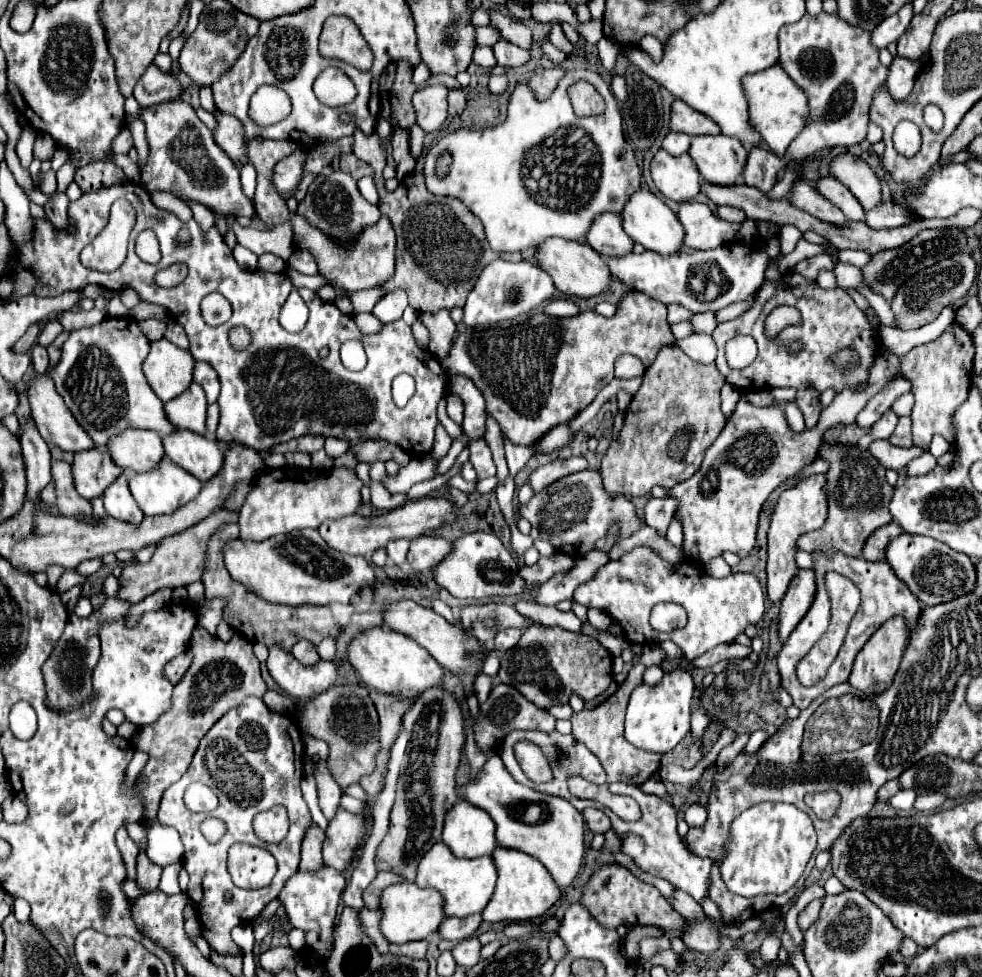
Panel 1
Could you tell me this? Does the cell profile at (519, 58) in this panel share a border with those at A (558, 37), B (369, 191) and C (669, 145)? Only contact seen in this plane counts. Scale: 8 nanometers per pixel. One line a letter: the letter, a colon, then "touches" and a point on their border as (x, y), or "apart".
A: apart
B: apart
C: apart

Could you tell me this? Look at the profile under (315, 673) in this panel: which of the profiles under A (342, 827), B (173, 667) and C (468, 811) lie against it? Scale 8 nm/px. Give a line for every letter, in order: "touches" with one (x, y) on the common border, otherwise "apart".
A: apart
B: apart
C: apart

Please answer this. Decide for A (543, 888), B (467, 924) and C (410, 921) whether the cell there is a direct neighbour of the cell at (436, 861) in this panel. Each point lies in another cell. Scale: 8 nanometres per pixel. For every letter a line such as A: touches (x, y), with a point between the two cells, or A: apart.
A: touches (495, 883)
B: touches (463, 916)
C: touches (438, 892)

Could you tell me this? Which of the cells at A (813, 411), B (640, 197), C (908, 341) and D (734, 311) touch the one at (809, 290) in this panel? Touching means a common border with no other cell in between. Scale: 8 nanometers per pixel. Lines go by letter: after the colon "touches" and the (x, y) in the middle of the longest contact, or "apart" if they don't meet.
A: touches (809, 388)
B: apart
C: touches (879, 338)
D: touches (742, 313)

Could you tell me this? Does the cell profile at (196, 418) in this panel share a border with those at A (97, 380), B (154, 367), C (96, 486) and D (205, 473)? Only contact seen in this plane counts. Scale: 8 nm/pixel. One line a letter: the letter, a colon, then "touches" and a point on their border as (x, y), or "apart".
A: touches (169, 417)
B: touches (178, 395)
C: apart
D: touches (191, 430)

